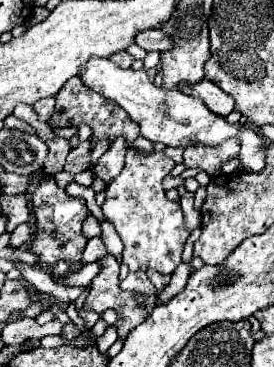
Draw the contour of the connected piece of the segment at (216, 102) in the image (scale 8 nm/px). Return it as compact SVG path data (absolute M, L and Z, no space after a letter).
M203 79L195 85L179 83L179 91L183 91L185 95L195 95L195 97L203 99L203 103L207 103L209 111L213 111L219 117L227 117L233 111L233 99L227 93L223 93L223 89L219 89L209 79Z

